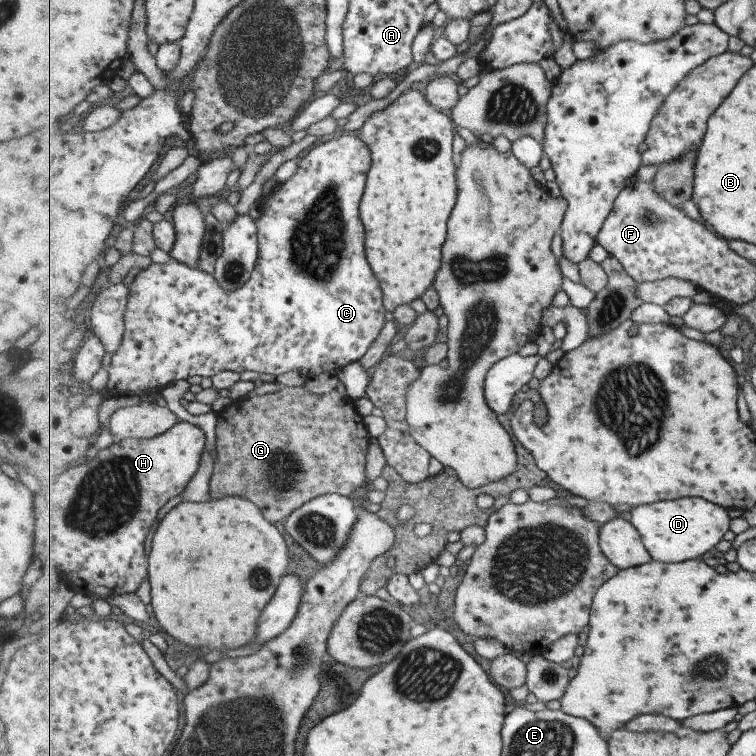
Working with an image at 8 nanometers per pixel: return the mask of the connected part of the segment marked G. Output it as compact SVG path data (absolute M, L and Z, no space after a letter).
M285 387L274 393L266 393L258 396L252 394L244 399L234 401L221 412L217 414L216 424L216 448L214 451L214 472L210 480L211 496L215 500L221 500L228 496L240 496L254 502L263 514L273 524L275 522L283 522L291 512L295 512L297 508L301 508L305 502L323 496L323 494L337 493L343 496L353 496L359 488L367 485L367 452L369 452L371 444L371 436L367 430L367 424L363 420L363 415L355 408L354 399L352 399L346 392L339 392L336 388L330 393L315 394L302 387Z

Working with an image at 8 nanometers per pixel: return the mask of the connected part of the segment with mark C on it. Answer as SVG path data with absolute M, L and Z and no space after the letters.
M346 131L336 138L314 146L298 164L296 173L284 183L277 192L268 196L268 200L262 208L262 215L258 221L259 235L259 258L253 274L239 290L227 292L213 274L203 272L199 267L191 268L186 264L181 264L172 259L165 264L154 261L145 269L141 269L139 274L130 284L131 296L127 304L125 316L124 342L121 348L112 355L108 368L110 377L107 384L106 395L137 395L143 398L145 395L159 392L169 384L175 384L181 380L187 380L199 375L213 377L219 372L233 370L233 372L257 372L257 374L271 374L271 376L281 376L285 372L297 370L303 376L319 376L319 374L336 375L339 370L348 364L357 362L363 358L374 346L375 340L382 334L383 327L386 326L387 309L383 302L382 281L375 276L374 268L371 268L370 260L366 255L366 228L364 227L361 215L362 198L366 191L368 175L371 164L374 162L370 145L358 134L358 132Z

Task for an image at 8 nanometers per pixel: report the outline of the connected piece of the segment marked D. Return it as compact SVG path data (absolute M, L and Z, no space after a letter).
M685 497L634 507L630 511L630 521L638 528L643 544L655 561L679 563L700 559L723 540L731 526L731 516L727 511L710 500Z

